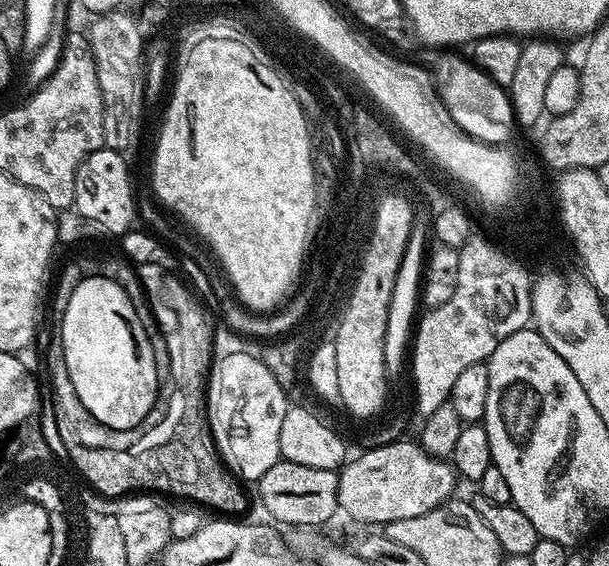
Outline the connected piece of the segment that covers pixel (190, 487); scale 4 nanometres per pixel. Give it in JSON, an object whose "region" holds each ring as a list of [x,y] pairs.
{"region":[[[192,319],[192,359],[170,359],[168,371],[172,375],[173,391],[168,395],[168,408],[160,415],[151,429],[151,437],[145,437],[131,445],[130,449],[90,448],[68,439],[58,441],[62,451],[68,454],[76,466],[75,474],[81,475],[97,496],[120,495],[128,497],[133,493],[156,493],[177,495],[180,499],[193,499],[201,508],[213,507],[213,512],[224,517],[240,517],[248,507],[241,480],[228,470],[212,436],[208,424],[206,388],[208,373],[214,362],[212,353],[213,328],[209,320]]]}

